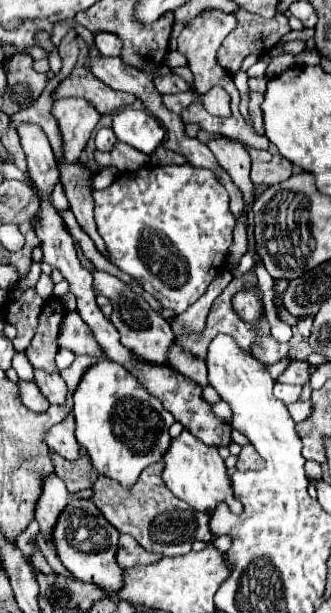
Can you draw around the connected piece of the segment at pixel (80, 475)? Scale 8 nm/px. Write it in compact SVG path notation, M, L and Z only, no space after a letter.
M50 451L50 459L54 463L56 475L66 483L66 489L70 493L80 491L80 489L88 489L98 479L98 473L92 469L92 463L90 463L88 457L68 461L68 459L60 457L60 455L56 455L54 451Z

